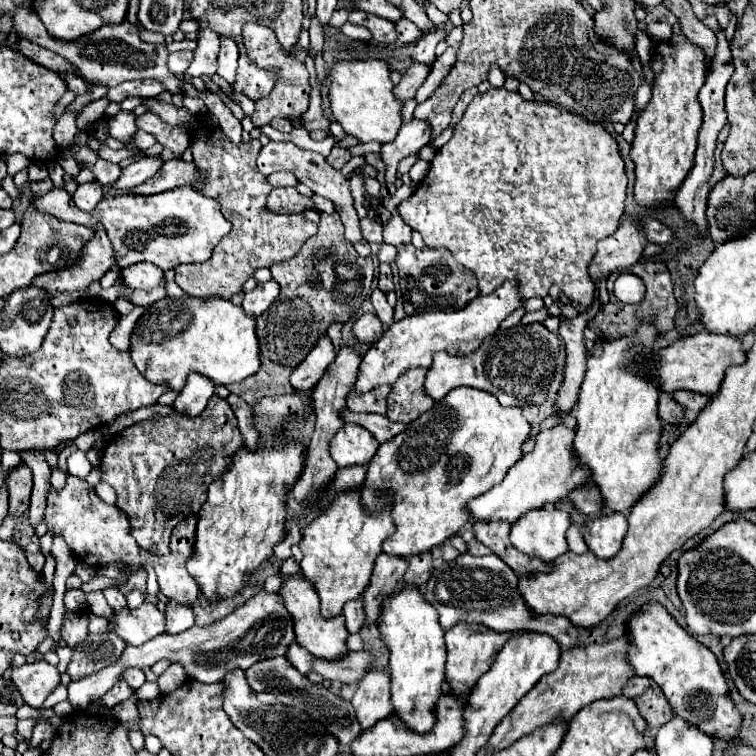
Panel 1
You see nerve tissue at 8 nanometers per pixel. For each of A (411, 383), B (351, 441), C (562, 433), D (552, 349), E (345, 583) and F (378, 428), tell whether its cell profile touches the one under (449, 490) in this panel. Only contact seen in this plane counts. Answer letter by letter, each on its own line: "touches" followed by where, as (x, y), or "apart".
A: touches (421, 414)
B: touches (374, 454)
C: touches (489, 489)
D: touches (485, 392)
E: touches (377, 515)
F: touches (395, 435)

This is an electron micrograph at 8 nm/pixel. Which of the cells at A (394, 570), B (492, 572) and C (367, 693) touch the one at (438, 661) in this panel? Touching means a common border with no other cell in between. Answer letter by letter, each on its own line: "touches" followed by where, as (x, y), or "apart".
A: touches (385, 601)
B: touches (433, 609)
C: touches (390, 690)

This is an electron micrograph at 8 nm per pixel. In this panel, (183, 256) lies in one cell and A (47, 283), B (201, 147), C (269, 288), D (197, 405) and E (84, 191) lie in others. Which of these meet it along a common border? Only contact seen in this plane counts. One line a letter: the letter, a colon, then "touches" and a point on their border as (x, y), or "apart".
A: touches (108, 241)
B: touches (220, 238)
C: apart
D: apart
E: touches (91, 209)

